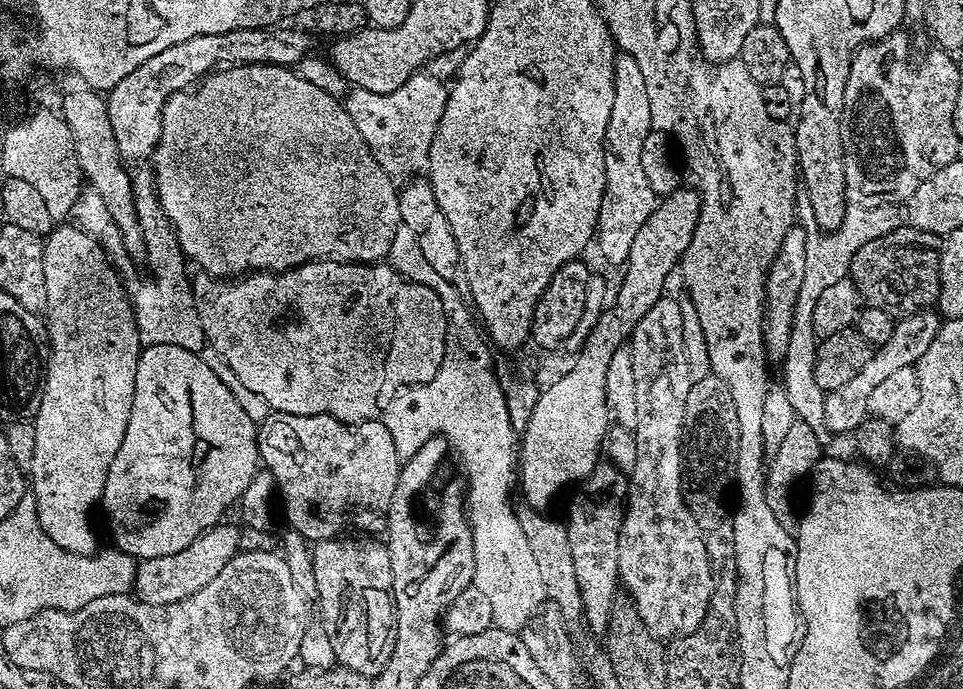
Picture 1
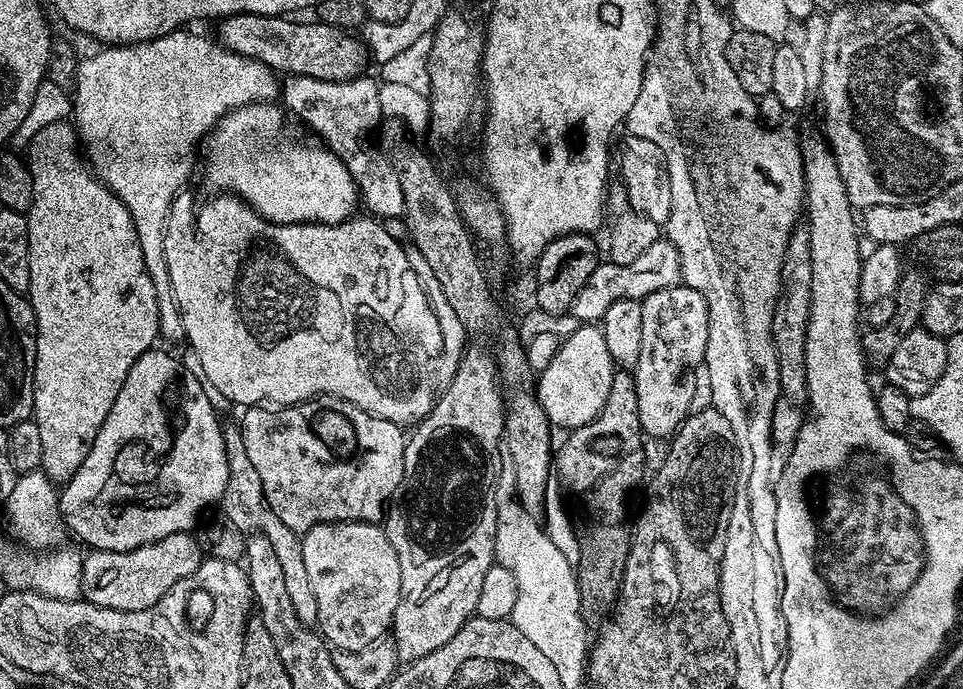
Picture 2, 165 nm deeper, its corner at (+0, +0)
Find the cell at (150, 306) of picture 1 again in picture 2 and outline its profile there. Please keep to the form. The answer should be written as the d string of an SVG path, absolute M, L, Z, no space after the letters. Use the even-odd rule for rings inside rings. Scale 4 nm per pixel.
M177 30L137 44L101 47L101 52L96 52L85 60L83 57L77 63L74 81L74 127L86 153L87 163L101 182L107 184L108 189L123 202L126 210L130 210L138 242L142 246L142 258L154 282L158 298L160 336L163 339L180 341L185 339L184 326L178 302L170 286L170 274L166 270L164 245L172 204L185 191L187 184L184 183L192 176L192 163L195 160L197 163L198 149L213 126L227 112L251 104L273 101L278 94L272 76L265 71L262 62L234 53L215 39L207 40L196 32L188 31Z

